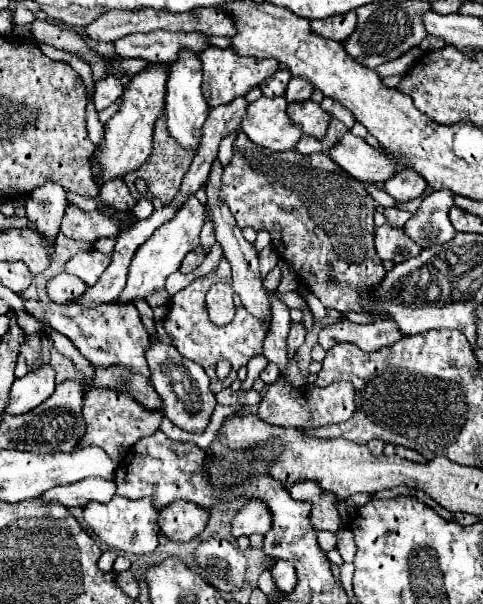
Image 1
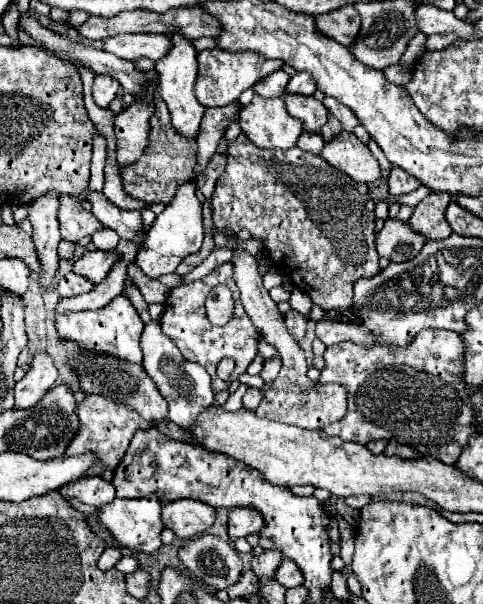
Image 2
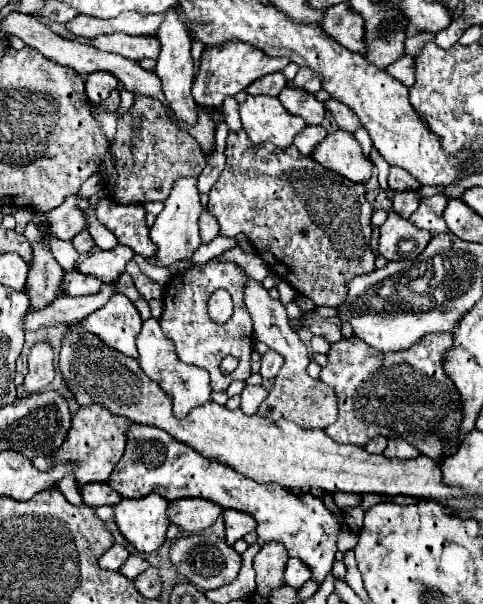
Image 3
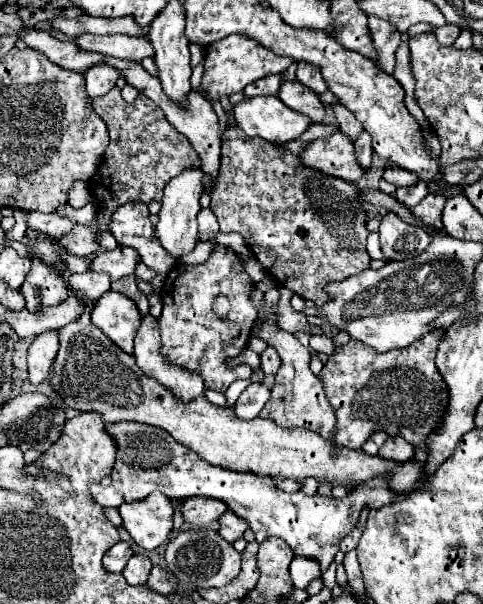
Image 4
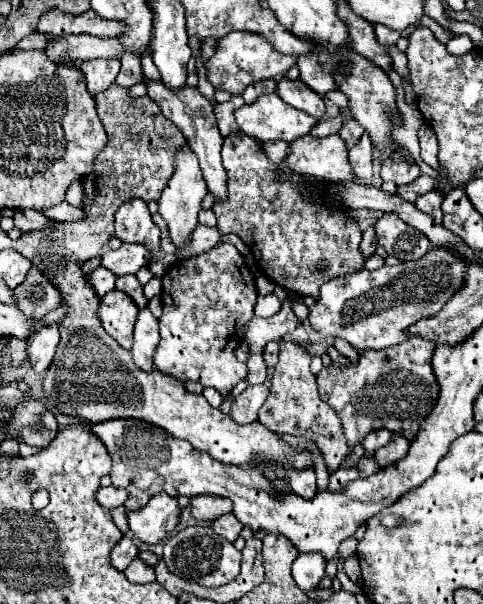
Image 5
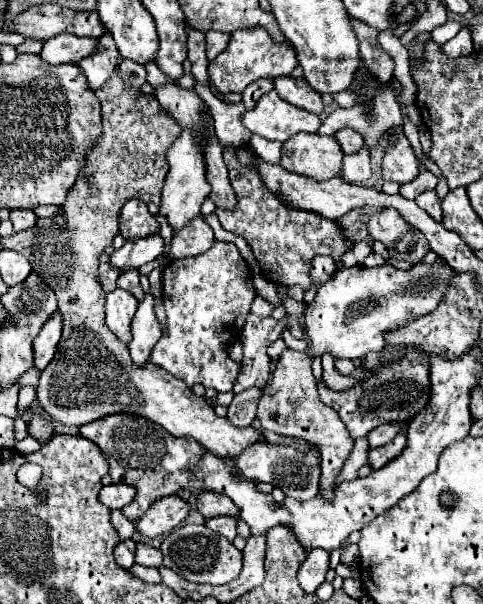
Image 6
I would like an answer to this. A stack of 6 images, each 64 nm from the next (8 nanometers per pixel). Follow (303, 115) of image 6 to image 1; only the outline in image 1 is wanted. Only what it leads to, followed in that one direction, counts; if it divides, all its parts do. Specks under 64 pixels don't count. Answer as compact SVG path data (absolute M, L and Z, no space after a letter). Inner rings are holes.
M284 96L258 98L248 106L242 120L242 132L258 146L272 152L294 150L302 132L286 116L288 102Z

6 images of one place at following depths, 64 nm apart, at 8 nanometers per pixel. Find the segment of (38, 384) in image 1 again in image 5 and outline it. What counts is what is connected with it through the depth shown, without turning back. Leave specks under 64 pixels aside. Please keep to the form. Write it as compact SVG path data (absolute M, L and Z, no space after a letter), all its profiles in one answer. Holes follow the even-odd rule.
M56 324L44 326L40 332L36 332L30 338L28 360L30 360L30 366L36 374L44 374L48 370L48 366L52 364L58 340L60 340L60 336L58 336L58 326Z

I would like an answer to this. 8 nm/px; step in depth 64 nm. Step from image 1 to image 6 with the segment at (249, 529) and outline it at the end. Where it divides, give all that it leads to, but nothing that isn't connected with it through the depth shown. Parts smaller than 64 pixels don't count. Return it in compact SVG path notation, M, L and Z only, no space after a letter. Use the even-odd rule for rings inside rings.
M218 516L218 518L212 518L212 520L206 520L206 526L210 530L214 530L216 534L222 534L230 542L236 538L236 524L238 524L238 520L230 518L230 516Z

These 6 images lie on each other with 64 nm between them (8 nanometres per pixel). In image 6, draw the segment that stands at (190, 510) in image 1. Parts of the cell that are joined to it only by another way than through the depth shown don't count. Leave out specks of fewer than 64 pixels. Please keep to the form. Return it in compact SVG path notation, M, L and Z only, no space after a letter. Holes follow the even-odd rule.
M202 492L196 500L196 508L198 514L202 514L206 520L216 516L238 516L238 508L234 506L234 502L228 496L216 492Z

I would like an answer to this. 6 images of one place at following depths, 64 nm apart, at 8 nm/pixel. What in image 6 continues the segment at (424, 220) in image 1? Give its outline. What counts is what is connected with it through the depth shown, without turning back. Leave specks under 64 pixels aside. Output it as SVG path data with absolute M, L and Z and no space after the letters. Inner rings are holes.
M430 190L430 192L422 192L418 198L416 198L416 204L426 210L436 222L442 222L442 208L440 208L440 198L436 194L436 190Z

